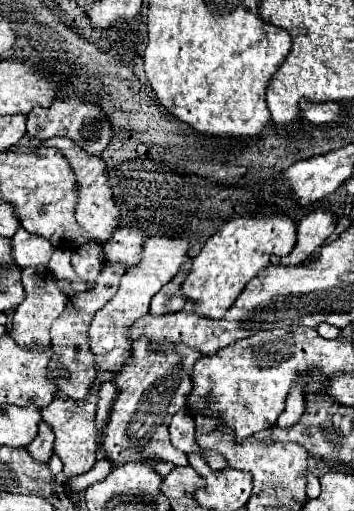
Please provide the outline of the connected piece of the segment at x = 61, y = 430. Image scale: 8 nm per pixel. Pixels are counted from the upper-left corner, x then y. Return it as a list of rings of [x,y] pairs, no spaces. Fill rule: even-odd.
[[[56,397],[50,405],[42,409],[42,419],[52,425],[56,433],[54,453],[64,463],[64,475],[66,479],[82,475],[92,469],[96,463],[96,427],[94,427],[94,415],[96,415],[96,397],[88,397],[82,401],[74,401],[70,397]]]

